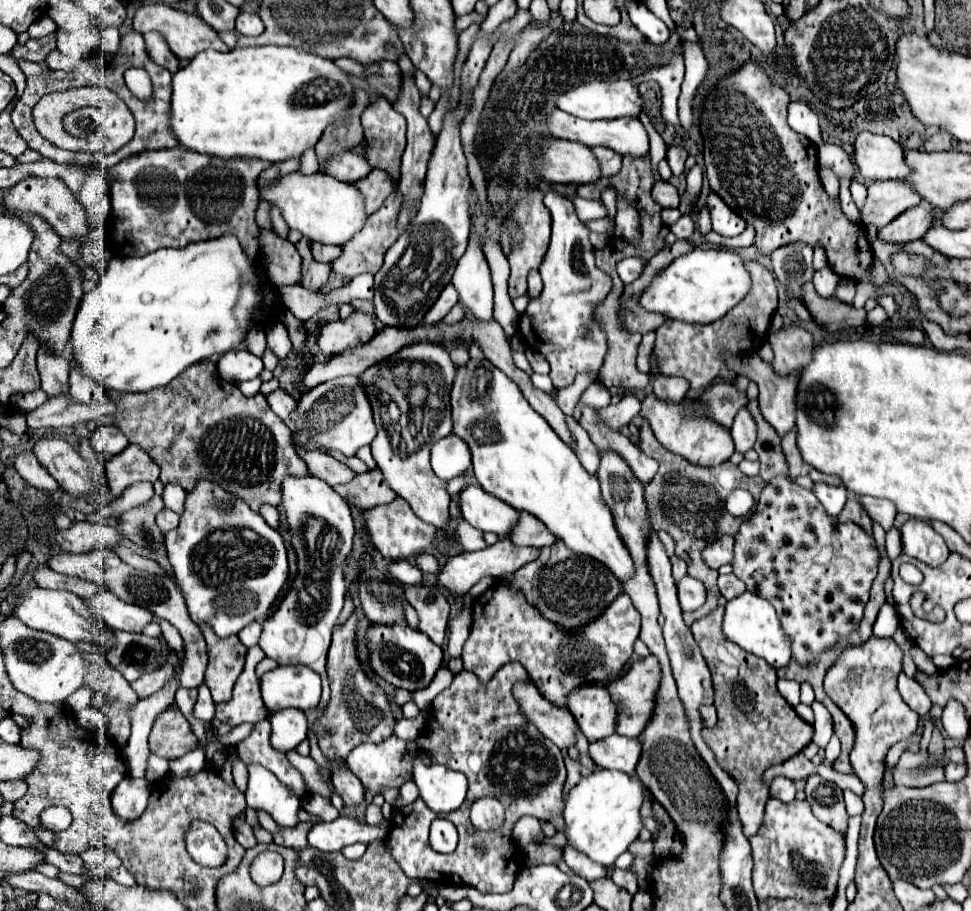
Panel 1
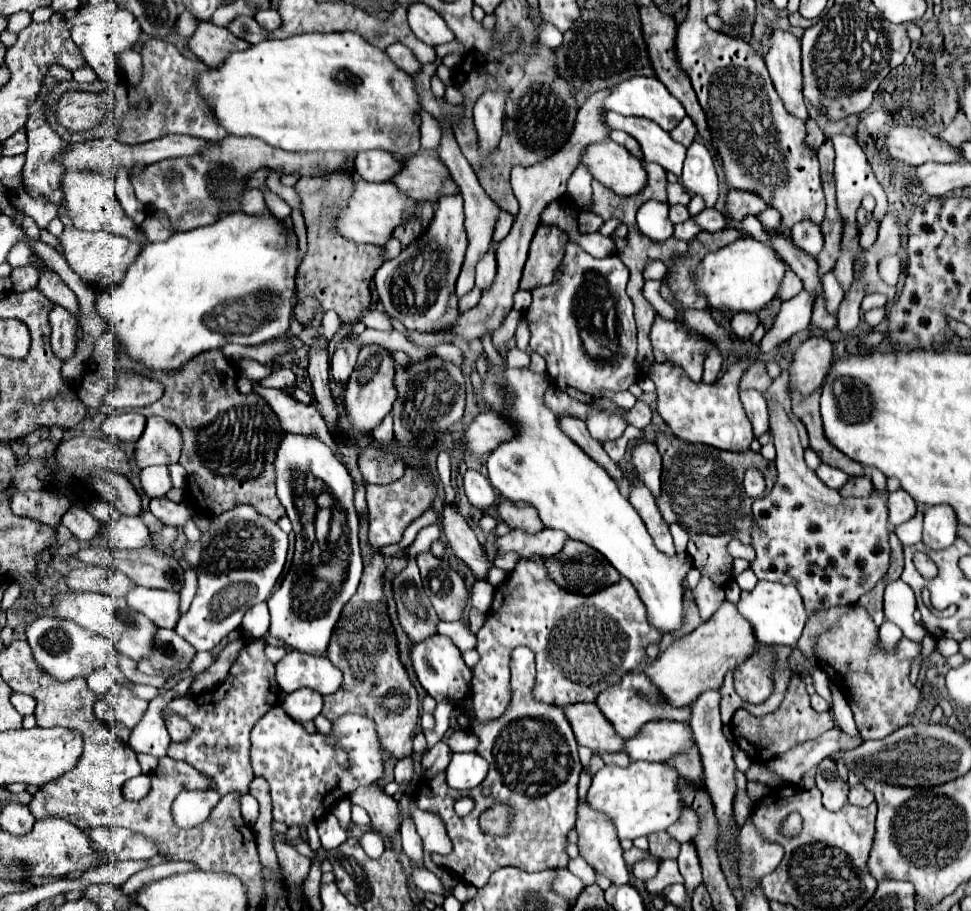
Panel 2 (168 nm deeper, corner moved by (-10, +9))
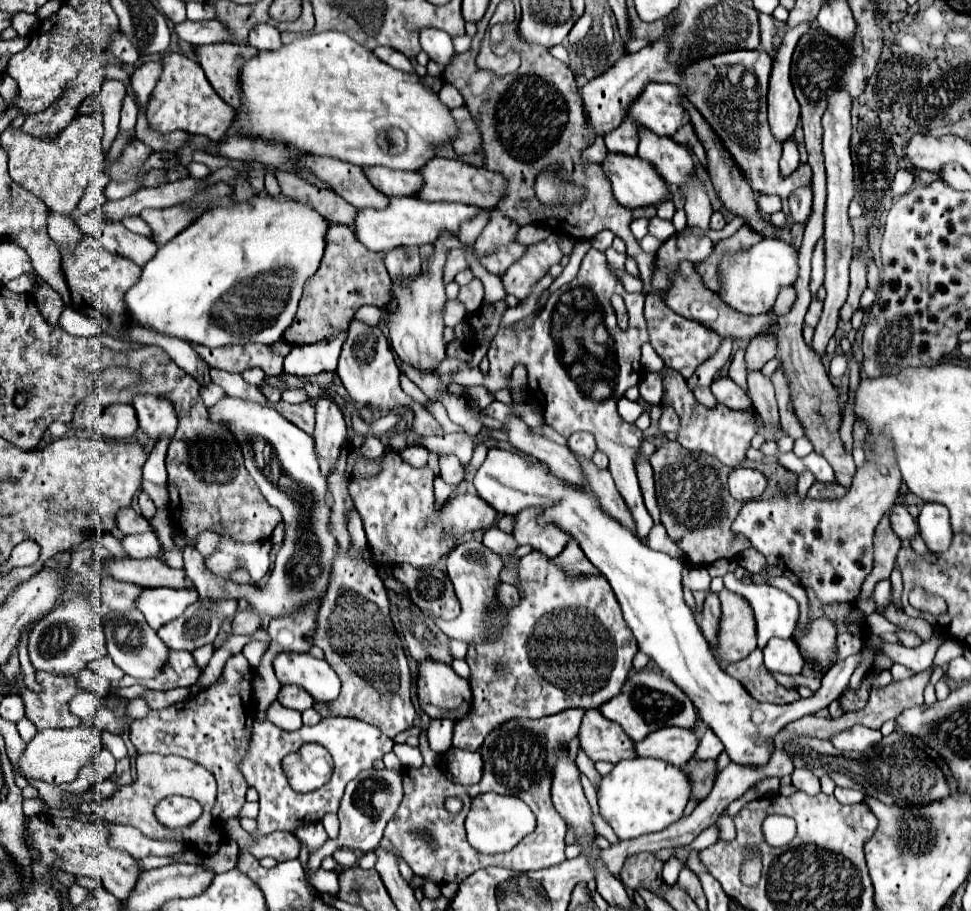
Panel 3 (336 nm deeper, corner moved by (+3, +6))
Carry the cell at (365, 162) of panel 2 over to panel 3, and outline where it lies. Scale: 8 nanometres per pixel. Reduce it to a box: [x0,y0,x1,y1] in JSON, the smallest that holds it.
[367,167,423,197]

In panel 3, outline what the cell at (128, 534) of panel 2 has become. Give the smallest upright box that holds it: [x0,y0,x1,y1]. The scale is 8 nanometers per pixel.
[123,533,161,559]

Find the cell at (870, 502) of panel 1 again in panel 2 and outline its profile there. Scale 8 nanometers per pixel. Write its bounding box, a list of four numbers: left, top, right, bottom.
[888,490,916,526]

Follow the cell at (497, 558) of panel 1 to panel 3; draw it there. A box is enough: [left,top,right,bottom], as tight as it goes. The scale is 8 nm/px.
[513,507,571,557]

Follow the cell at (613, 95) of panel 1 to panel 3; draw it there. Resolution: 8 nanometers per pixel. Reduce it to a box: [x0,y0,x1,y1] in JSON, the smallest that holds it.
[629,83,691,137]

